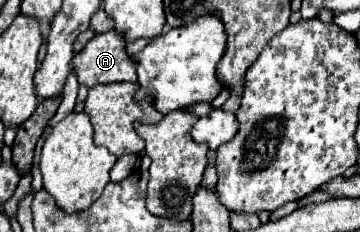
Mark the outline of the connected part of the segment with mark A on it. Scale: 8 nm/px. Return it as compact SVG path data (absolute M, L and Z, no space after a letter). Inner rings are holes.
M116 31L96 35L86 51L80 51L72 67L78 73L78 81L86 87L98 83L116 83L116 81L136 81L136 61L126 51L124 35Z

